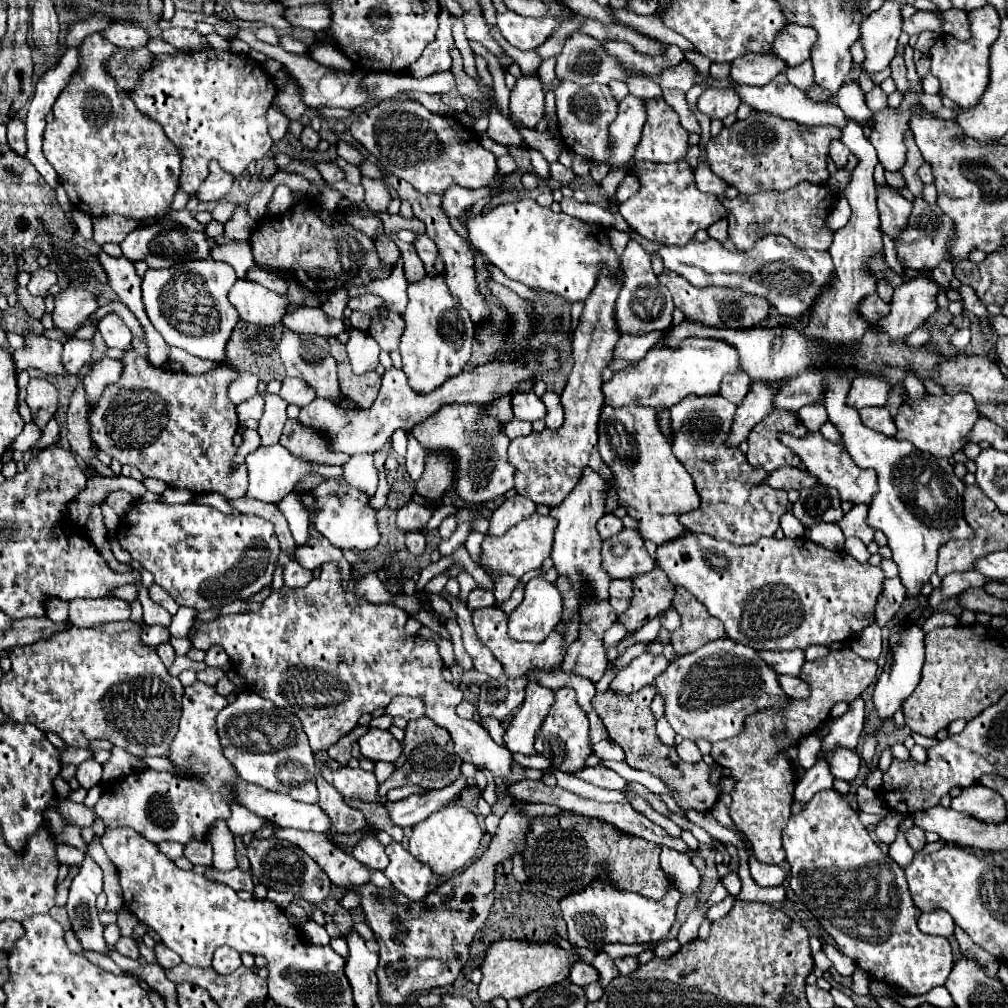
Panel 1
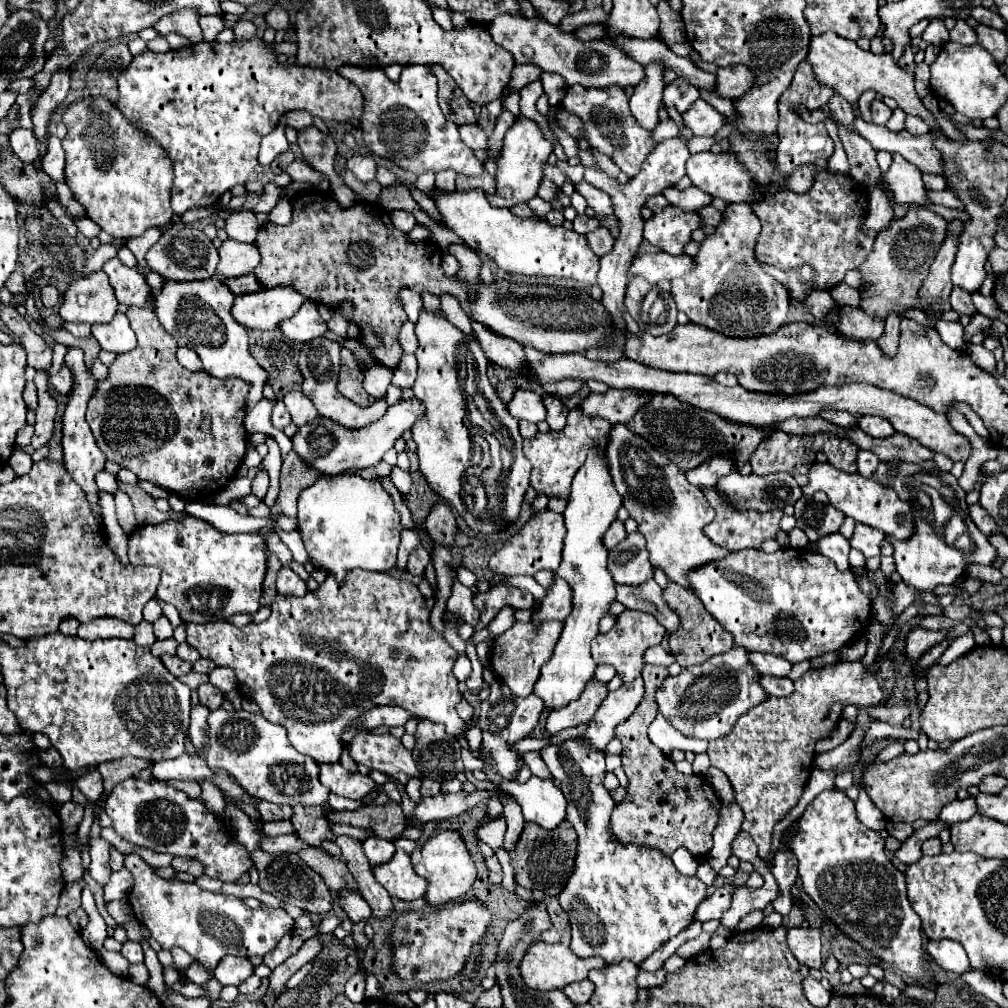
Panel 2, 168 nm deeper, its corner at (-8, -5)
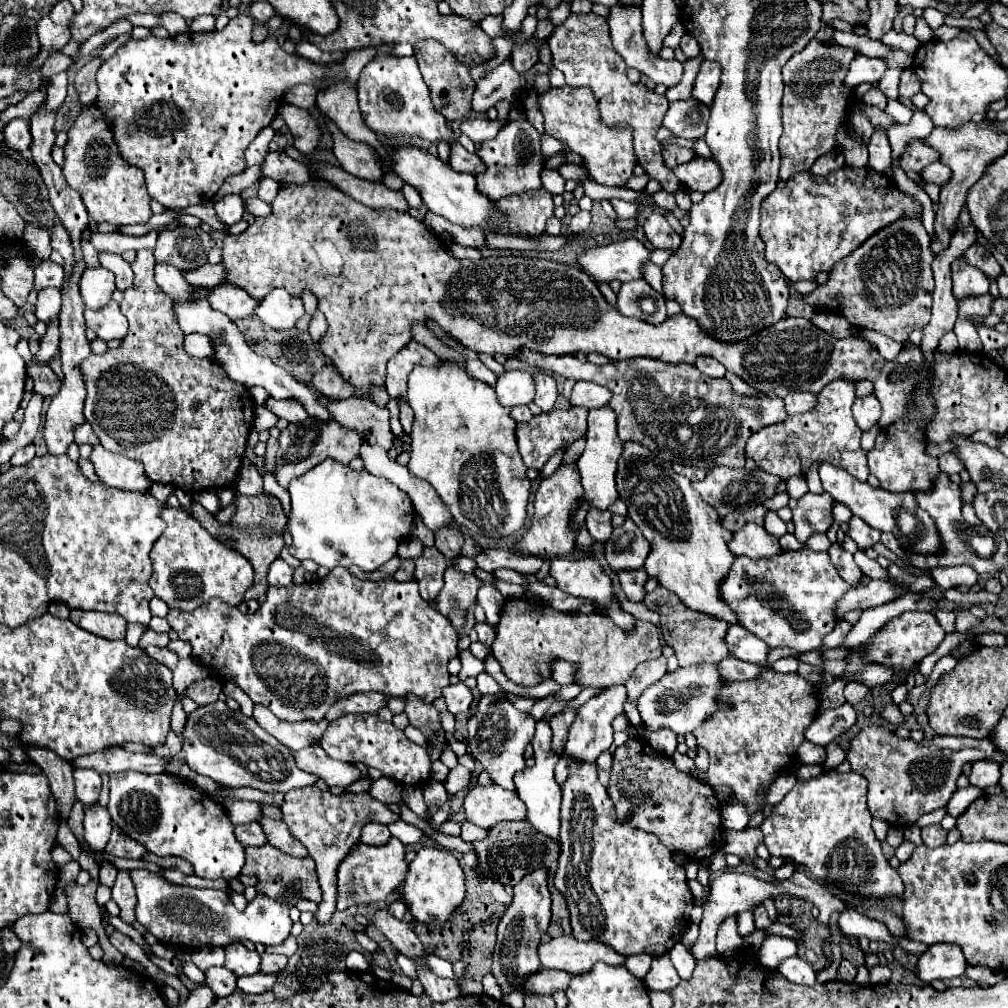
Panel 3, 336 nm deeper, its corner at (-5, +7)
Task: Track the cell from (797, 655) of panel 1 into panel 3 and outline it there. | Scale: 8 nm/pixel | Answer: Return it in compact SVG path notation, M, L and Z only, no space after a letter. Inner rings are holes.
M729 626L727 636L725 636L727 648L729 652L745 662L753 662L753 664L767 664L767 652L769 646L765 646L763 640L759 640L757 636L753 636L751 632L747 632L743 626Z

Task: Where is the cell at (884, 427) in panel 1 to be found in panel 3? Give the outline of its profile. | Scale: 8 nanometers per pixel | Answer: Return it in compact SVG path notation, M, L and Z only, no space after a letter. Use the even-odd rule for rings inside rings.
M873 394L865 398L855 398L853 418L861 430L869 430L871 426L875 426L879 416L881 416L881 404Z

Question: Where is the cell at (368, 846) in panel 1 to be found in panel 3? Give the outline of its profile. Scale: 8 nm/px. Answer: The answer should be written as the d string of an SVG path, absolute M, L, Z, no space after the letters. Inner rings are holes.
M365 824L363 834L361 834L361 842L369 844L369 846L387 844L389 838L391 838L391 832L385 824Z

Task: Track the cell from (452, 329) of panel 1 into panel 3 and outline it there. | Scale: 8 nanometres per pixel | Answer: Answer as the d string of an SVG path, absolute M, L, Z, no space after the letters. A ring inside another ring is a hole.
M443 360L441 368L413 368L409 374L407 400L415 412L411 430L411 460L407 464L409 472L415 478L429 482L447 504L455 522L473 536L507 538L523 528L531 482L517 448L517 424L509 416L509 408L497 402L493 388L471 380L463 366Z

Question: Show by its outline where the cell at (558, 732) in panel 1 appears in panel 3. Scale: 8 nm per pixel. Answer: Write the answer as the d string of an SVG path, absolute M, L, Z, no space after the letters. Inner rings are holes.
M573 764L573 776L563 788L561 806L561 854L555 874L555 888L565 896L571 910L573 936L589 942L597 940L609 944L623 956L651 954L661 956L681 942L685 928L689 926L689 914L693 910L693 894L687 886L683 866L675 864L669 848L649 832L621 824L615 818L613 802L607 796L605 786L597 780L595 764Z

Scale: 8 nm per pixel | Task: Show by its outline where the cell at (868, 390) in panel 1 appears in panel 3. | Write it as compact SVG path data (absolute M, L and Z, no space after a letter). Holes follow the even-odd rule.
M797 392L797 394L785 396L783 402L785 402L785 410L789 414L801 414L801 412L807 412L807 410L813 408L815 396L809 394L809 392Z

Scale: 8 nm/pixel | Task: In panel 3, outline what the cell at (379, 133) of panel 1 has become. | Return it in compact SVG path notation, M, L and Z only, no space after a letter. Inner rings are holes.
M377 46L375 58L361 70L357 92L363 120L373 132L383 136L419 136L429 142L451 142L453 132L447 128L447 120L433 112L429 90L425 88L417 60L413 56L399 58L393 56L393 46Z

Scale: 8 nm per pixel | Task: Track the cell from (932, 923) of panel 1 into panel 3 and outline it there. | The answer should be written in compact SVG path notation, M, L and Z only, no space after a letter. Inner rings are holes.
M933 944L917 962L917 978L925 984L933 980L957 978L965 972L965 956L957 944Z

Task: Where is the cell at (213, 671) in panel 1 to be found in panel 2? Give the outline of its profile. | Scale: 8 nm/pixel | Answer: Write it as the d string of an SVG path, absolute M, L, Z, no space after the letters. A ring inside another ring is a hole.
M206 682L198 688L198 696L200 696L200 702L208 704L208 708L212 708L212 710L220 708L222 702L224 702L224 694L210 682Z

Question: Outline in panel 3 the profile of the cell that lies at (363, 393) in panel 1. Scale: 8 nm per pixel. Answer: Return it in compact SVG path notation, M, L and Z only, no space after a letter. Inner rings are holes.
M329 364L313 374L311 384L327 400L345 400L353 396L353 388L349 388L345 380L341 380L341 374Z

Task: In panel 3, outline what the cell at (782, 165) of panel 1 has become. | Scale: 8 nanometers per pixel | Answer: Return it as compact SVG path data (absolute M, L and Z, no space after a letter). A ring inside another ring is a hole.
M695 158L689 164L681 164L673 168L675 176L687 190L699 190L699 192L711 192L721 182L721 170L713 160L701 160Z

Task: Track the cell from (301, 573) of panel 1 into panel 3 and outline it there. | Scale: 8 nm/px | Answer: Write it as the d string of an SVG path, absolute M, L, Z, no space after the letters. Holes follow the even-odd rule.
M277 558L267 574L267 582L269 586L289 586L293 580L293 568L289 564L285 564L285 560Z

